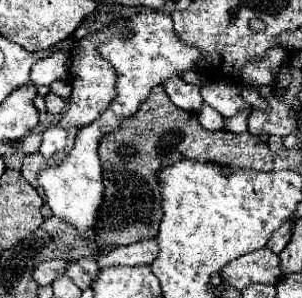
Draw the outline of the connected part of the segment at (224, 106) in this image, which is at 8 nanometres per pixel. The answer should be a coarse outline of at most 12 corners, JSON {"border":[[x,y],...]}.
{"border":[[230,81],[206,83],[204,103],[226,119],[246,107]]}

